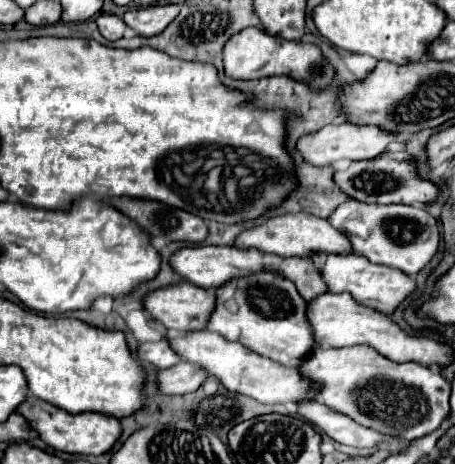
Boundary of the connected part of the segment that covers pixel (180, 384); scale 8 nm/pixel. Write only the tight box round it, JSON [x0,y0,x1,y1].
[156,361,206,395]

